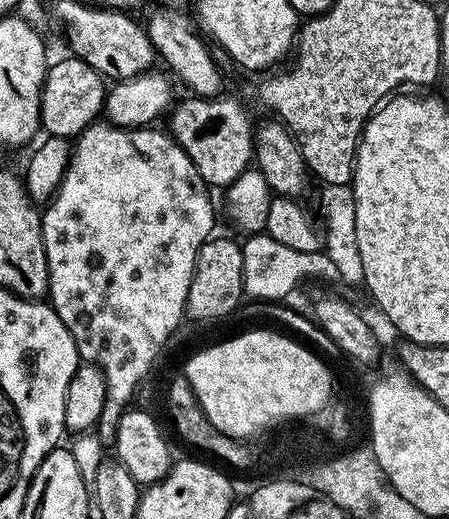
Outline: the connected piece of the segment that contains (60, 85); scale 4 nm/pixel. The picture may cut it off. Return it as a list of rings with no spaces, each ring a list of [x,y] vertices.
[[[66,55],[54,65],[52,62],[45,74],[45,86],[41,88],[41,129],[50,137],[80,137],[88,125],[102,116],[106,92],[106,78],[95,72],[87,62],[72,55]]]

